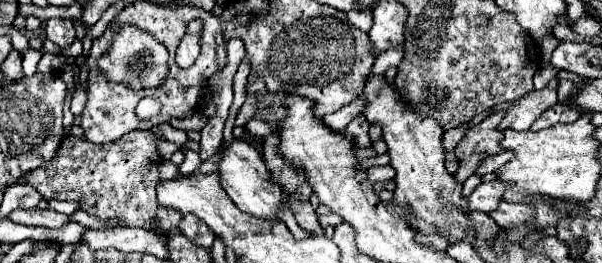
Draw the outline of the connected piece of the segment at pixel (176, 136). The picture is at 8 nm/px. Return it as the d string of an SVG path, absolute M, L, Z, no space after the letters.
M169 123L157 125L157 127L153 127L151 131L159 131L159 135L163 135L167 141L171 141L171 143L175 143L175 145L179 145L179 147L183 147L183 145L189 141L189 137L187 137L185 131L181 131L181 129L173 129Z

